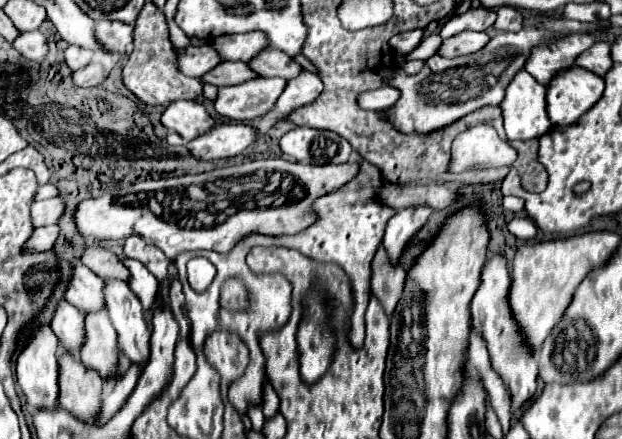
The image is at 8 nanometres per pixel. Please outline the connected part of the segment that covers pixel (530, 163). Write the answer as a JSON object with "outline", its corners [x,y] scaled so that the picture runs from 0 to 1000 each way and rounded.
{"outline":[[[857,314],[850,323],[828,323],[828,337],[834,346],[831,369],[825,378],[834,387],[838,419],[850,437],[873,437],[879,424],[879,387],[867,374],[863,364],[863,342],[867,342],[867,319]]]}

